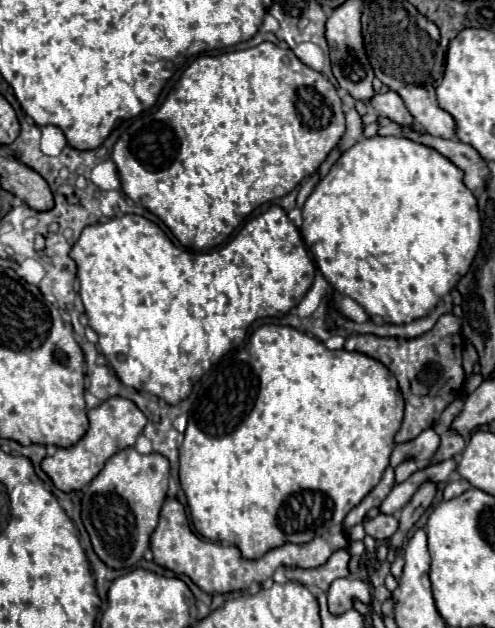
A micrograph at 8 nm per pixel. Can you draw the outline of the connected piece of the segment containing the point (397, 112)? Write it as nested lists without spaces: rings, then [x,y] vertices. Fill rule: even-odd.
[[[388,90],[384,94],[374,94],[368,100],[368,104],[378,112],[378,116],[390,118],[392,122],[398,122],[398,124],[412,124],[414,122],[412,114],[404,106],[404,100],[394,90]]]

